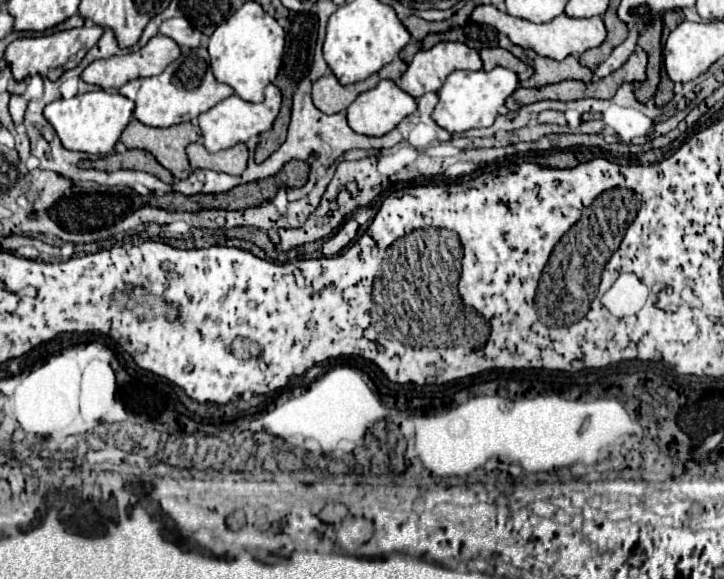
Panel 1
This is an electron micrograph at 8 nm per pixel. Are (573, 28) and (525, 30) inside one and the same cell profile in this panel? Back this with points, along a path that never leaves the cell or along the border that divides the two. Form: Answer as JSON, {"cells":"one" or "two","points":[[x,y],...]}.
{"cells":"one","points":[[549,34]]}

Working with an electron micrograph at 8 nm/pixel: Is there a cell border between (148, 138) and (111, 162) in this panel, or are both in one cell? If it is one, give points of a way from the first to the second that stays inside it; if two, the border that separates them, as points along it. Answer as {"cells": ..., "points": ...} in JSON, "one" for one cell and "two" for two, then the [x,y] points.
{"cells":"two","points":[[127,149],[148,151],[165,169],[171,171],[174,179]]}

